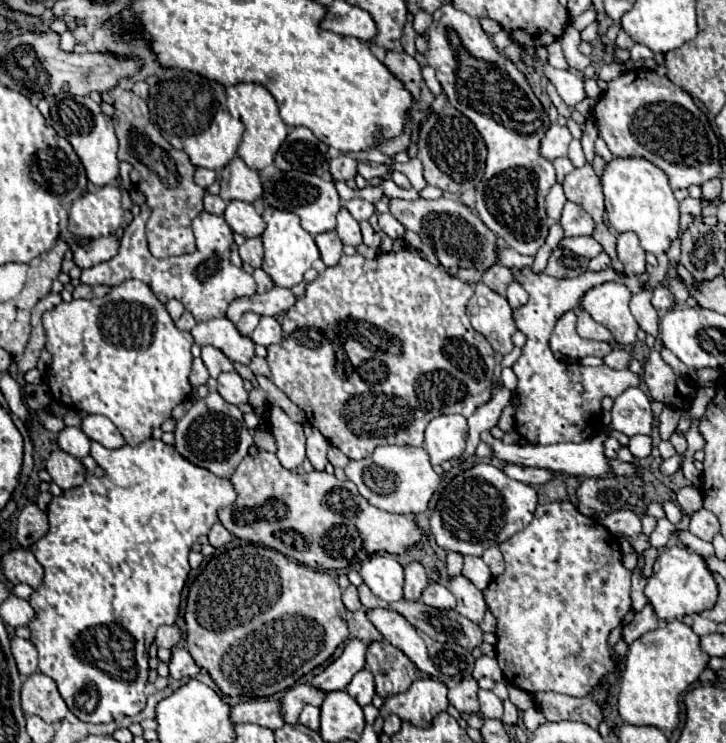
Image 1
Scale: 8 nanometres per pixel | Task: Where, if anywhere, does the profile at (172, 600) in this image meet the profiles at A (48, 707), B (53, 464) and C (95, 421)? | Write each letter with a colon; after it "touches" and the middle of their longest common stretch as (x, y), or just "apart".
A: touches (57, 687)
B: touches (78, 485)
C: touches (105, 446)

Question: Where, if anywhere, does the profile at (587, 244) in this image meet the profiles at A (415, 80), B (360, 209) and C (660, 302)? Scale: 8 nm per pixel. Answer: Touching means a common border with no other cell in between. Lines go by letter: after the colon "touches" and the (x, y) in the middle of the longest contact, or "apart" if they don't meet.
A: apart
B: apart
C: apart

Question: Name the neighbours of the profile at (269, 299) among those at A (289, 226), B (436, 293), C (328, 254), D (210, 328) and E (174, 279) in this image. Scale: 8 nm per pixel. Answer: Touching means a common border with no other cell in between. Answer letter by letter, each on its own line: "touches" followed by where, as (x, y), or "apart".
A: touches (283, 286)
B: touches (290, 307)
C: apart
D: touches (230, 319)
E: touches (238, 297)

